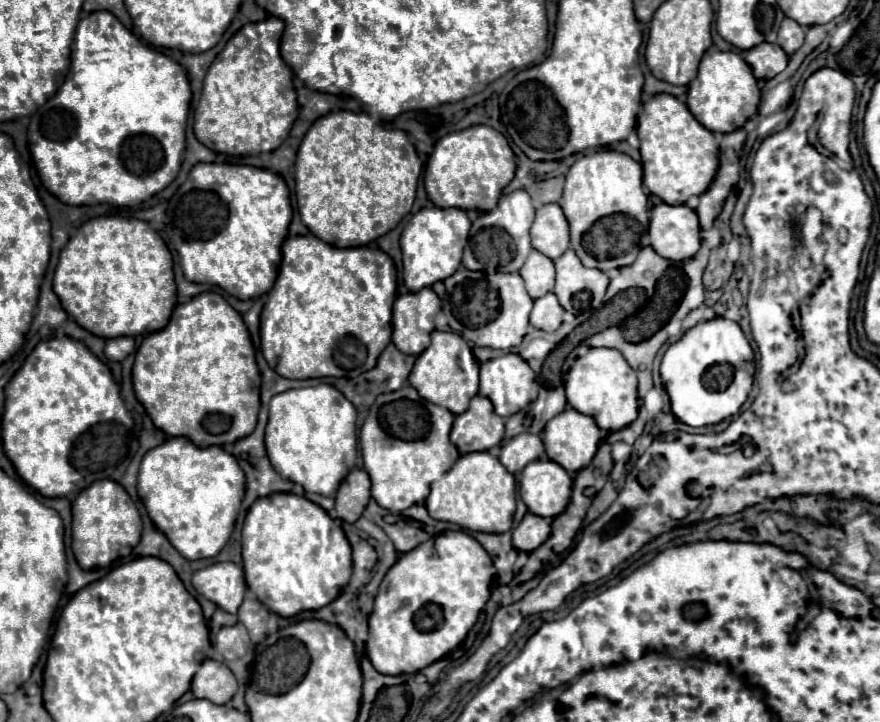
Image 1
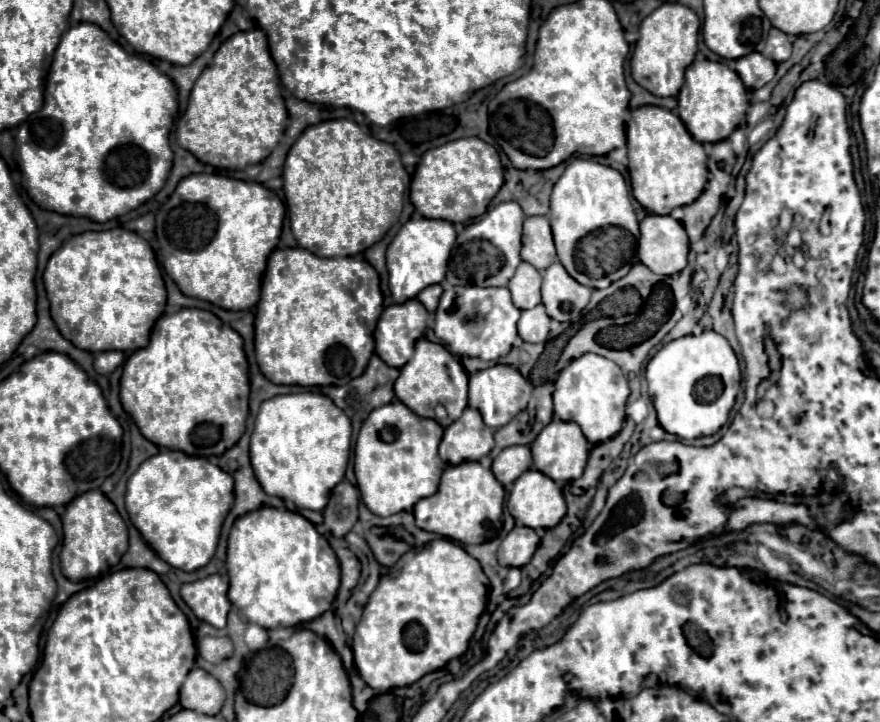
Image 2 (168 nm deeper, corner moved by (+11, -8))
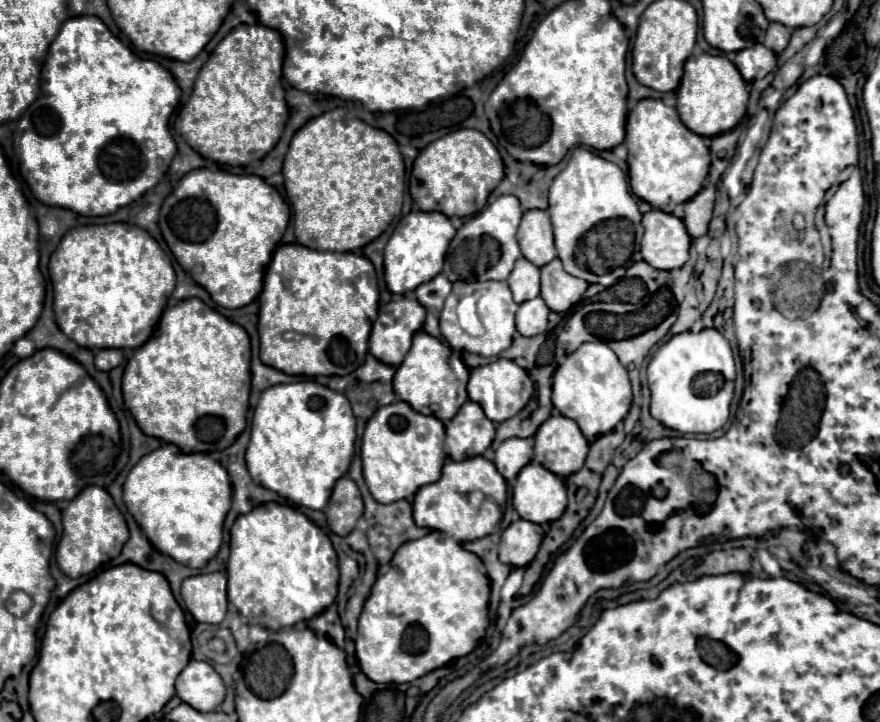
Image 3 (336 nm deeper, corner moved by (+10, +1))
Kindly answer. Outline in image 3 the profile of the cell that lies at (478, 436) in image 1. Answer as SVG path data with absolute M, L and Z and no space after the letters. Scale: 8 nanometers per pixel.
M467 401L459 413L447 421L445 453L453 461L483 455L495 437L493 423L485 417L481 405Z

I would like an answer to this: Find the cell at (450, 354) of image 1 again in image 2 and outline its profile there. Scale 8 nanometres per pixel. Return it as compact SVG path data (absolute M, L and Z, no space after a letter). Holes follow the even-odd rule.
M420 338L416 342L414 356L410 358L410 362L406 366L400 368L400 376L394 382L394 392L416 414L422 414L424 418L434 418L442 426L450 426L450 422L458 420L462 416L464 408L468 406L468 382L469 374L460 360L448 352L446 346ZM438 404L442 404L448 410L446 418L436 418L434 408Z

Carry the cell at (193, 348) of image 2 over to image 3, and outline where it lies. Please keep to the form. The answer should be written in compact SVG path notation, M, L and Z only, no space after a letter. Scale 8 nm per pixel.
M185 299L163 313L151 339L127 361L123 373L123 401L145 435L173 443L183 453L223 451L235 443L247 425L249 363L251 349L245 329L207 307L201 299Z

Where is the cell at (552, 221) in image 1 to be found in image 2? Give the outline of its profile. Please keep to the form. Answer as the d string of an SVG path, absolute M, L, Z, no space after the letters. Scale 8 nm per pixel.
M528 216L524 220L520 256L524 262L530 262L538 270L544 270L558 260L552 242L550 222L546 216Z

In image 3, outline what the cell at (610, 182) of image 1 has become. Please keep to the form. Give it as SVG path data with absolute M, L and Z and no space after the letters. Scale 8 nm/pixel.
M577 147L571 153L571 159L567 167L553 179L549 187L548 211L553 223L553 233L555 233L555 247L557 255L563 263L563 269L575 277L579 269L575 269L575 241L591 229L591 225L615 217L625 217L631 219L635 225L641 224L642 214L639 213L638 203L630 191L628 181L623 175L623 171L611 163L605 161L603 157Z

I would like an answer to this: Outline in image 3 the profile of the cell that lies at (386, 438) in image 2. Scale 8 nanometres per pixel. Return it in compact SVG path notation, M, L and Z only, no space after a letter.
M395 401L375 411L363 433L363 477L379 503L411 499L419 487L435 483L445 463L445 427L437 417L415 413L405 401Z

